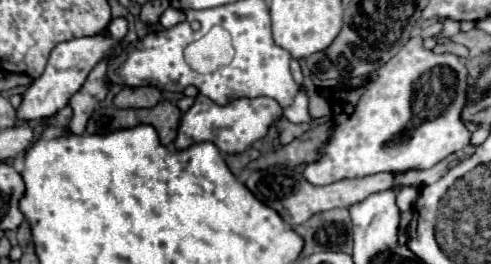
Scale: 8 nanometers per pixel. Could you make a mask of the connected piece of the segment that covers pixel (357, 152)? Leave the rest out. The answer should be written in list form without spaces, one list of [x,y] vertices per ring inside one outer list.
[[[410,38],[408,44],[388,62],[374,72],[374,80],[354,90],[332,90],[332,116],[338,124],[332,140],[324,144],[322,158],[316,164],[308,164],[304,178],[310,184],[332,184],[342,178],[362,178],[378,172],[402,174],[408,170],[428,170],[446,156],[468,146],[470,132],[460,120],[460,108],[464,106],[466,92],[466,66],[454,54],[434,54],[422,46],[422,38]]]

